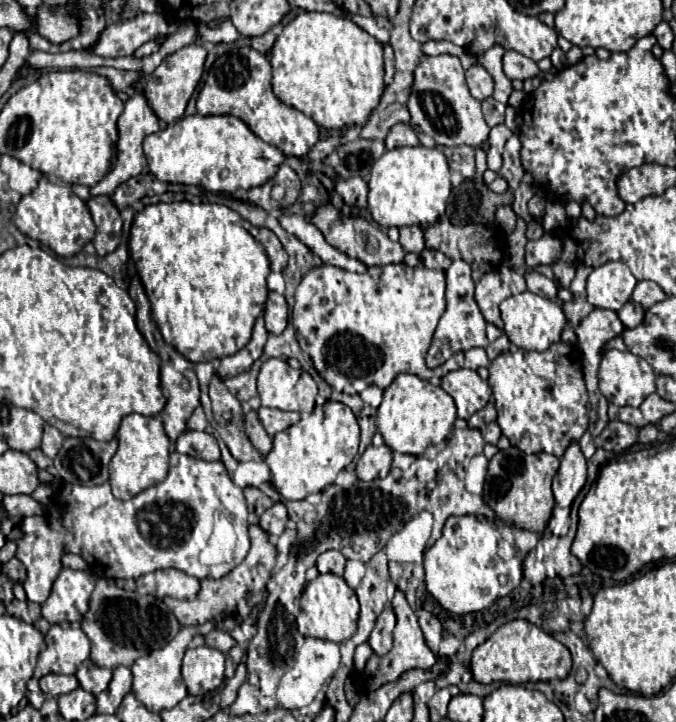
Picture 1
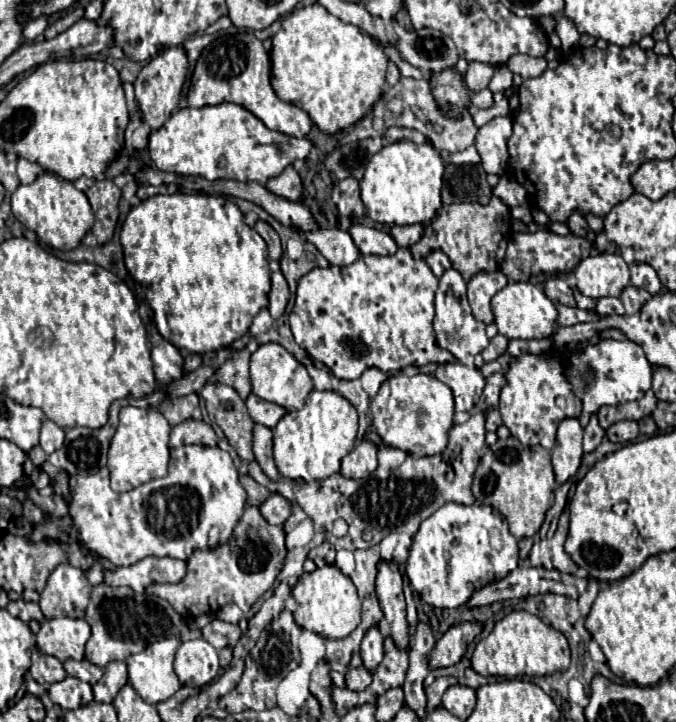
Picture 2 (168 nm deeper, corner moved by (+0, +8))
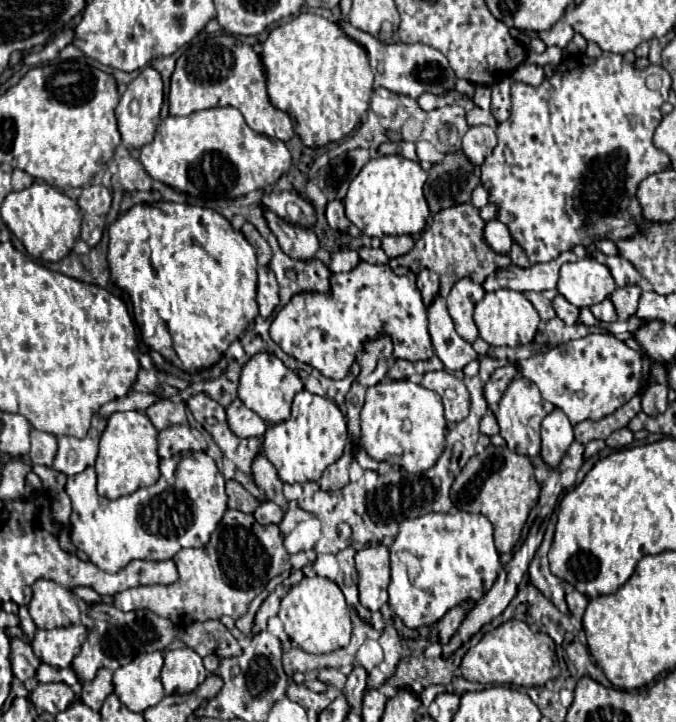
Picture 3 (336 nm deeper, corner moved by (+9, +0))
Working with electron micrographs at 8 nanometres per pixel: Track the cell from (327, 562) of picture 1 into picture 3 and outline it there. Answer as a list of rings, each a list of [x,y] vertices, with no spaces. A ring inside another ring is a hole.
[[[307,550],[307,552],[299,552],[299,554],[291,556],[291,564],[293,564],[295,570],[301,570],[301,568],[313,564],[315,558],[317,558],[317,552],[315,550]]]

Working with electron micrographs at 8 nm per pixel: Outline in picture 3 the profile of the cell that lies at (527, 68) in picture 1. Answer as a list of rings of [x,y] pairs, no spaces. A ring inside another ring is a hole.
[[[521,64],[513,72],[513,80],[523,82],[523,84],[531,84],[531,86],[539,86],[543,82],[543,68],[537,64]]]

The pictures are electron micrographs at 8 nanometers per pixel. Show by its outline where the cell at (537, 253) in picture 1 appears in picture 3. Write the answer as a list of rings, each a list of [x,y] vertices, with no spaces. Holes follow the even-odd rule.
[[[563,252],[559,258],[555,258],[547,264],[531,264],[529,268],[509,264],[507,268],[499,268],[489,280],[485,280],[483,288],[487,292],[499,290],[499,288],[509,288],[509,290],[517,290],[517,292],[551,290],[557,286],[559,268],[571,260],[573,260],[573,252]]]

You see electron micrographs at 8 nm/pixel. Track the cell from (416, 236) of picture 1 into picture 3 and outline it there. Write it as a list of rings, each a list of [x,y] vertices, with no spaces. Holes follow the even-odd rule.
[[[383,236],[381,238],[381,248],[389,258],[403,256],[413,248],[413,238],[411,236]]]

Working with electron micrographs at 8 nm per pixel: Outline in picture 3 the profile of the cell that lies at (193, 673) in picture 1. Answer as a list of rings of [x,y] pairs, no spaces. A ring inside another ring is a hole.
[[[179,648],[165,652],[165,664],[161,680],[165,694],[187,694],[193,692],[207,678],[201,656],[191,648]]]

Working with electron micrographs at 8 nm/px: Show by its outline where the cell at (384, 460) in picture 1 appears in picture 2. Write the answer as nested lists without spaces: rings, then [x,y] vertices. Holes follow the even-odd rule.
[[[362,440],[350,454],[346,454],[342,458],[340,474],[344,478],[354,478],[354,480],[370,476],[378,466],[376,454],[378,454],[376,446],[372,442],[368,442],[368,440]]]

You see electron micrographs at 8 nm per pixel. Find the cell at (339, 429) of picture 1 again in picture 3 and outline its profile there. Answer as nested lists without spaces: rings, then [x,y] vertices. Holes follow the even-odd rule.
[[[301,390],[293,400],[291,418],[267,428],[263,438],[263,452],[277,468],[281,482],[303,484],[319,480],[323,470],[339,460],[348,438],[347,422],[341,410],[329,398]]]

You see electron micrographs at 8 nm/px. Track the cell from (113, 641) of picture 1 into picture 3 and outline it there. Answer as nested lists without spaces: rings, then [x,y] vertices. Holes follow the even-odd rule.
[[[105,602],[91,604],[89,610],[81,614],[81,624],[87,628],[87,640],[71,664],[81,680],[93,680],[99,668],[117,670],[129,664],[139,652],[165,650],[177,638],[177,626],[171,624],[171,620],[155,616],[155,612],[145,612],[145,616],[139,612],[123,612]]]

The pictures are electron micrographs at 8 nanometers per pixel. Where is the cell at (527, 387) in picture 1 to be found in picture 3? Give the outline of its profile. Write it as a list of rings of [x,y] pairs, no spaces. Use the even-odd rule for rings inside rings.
[[[515,378],[507,386],[507,390],[505,390],[505,394],[503,394],[503,398],[501,398],[501,402],[495,410],[495,418],[497,418],[497,424],[501,428],[499,434],[505,438],[507,448],[511,448],[511,452],[515,452],[515,454],[523,454],[523,456],[529,456],[529,458],[539,456],[541,420],[547,414],[551,414],[553,410],[555,410],[555,406],[551,402],[543,400],[539,388],[535,388],[535,384],[531,384],[531,380]]]

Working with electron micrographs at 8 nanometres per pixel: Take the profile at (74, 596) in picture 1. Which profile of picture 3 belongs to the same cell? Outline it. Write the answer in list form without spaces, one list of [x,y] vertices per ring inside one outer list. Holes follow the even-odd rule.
[[[45,578],[33,584],[33,600],[29,602],[29,614],[37,628],[79,624],[79,606],[73,592]]]

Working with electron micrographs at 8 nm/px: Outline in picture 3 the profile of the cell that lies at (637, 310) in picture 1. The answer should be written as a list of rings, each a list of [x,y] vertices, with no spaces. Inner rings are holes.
[[[625,286],[625,288],[617,288],[611,294],[611,302],[617,310],[619,320],[629,320],[631,316],[635,316],[637,312],[637,304],[639,304],[639,296],[641,296],[641,288],[639,286]]]

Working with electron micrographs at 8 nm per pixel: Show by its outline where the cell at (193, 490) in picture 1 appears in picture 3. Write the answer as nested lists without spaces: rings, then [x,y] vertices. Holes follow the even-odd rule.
[[[205,452],[161,460],[161,478],[153,486],[139,488],[117,500],[107,500],[97,494],[93,468],[71,476],[65,490],[73,502],[73,544],[83,550],[97,568],[109,574],[119,572],[131,560],[171,560],[181,548],[201,548],[227,510],[225,478],[215,460]]]

